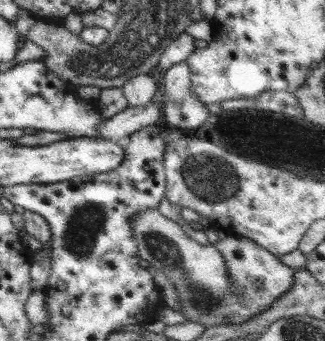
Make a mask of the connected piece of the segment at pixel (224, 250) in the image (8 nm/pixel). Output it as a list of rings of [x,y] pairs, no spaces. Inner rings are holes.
[[[226,233],[226,237],[219,239],[215,247],[226,263],[228,279],[232,285],[230,291],[240,299],[238,305],[228,310],[228,325],[242,325],[254,319],[294,285],[294,268],[280,262],[277,256],[250,238]]]

